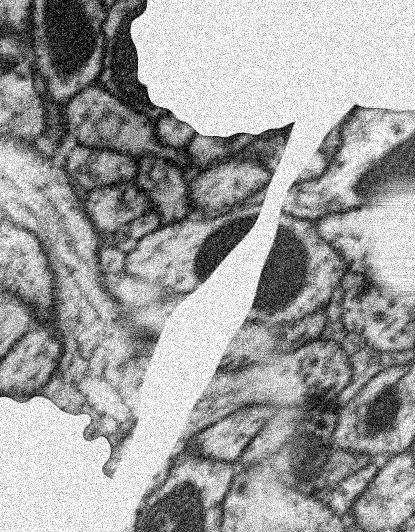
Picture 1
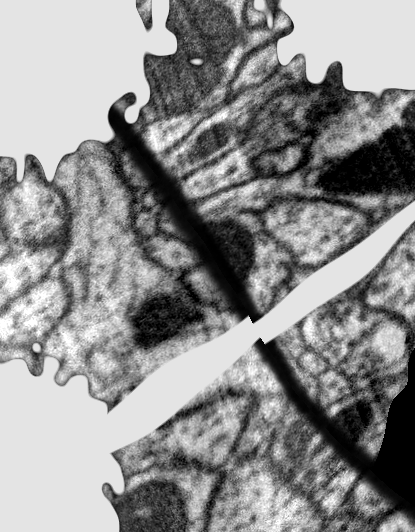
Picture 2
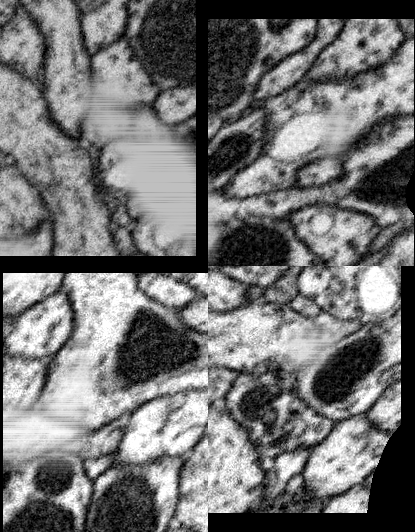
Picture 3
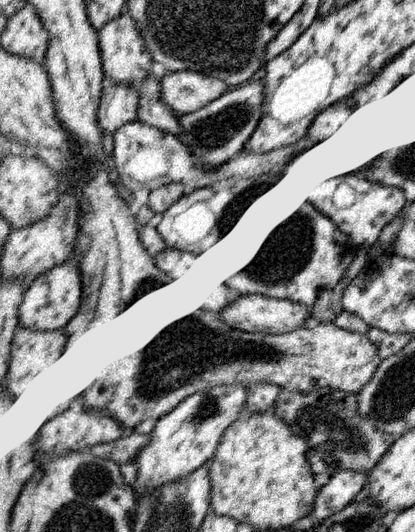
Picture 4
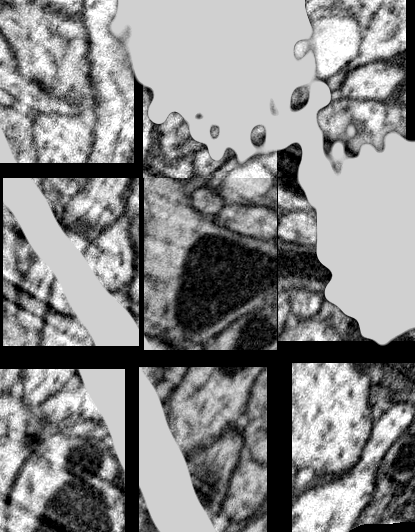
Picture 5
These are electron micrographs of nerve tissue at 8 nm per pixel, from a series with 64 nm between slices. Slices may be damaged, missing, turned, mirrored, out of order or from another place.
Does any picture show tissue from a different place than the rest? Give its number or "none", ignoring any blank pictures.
none

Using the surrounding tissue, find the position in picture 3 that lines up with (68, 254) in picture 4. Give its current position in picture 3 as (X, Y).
(62, 278)

